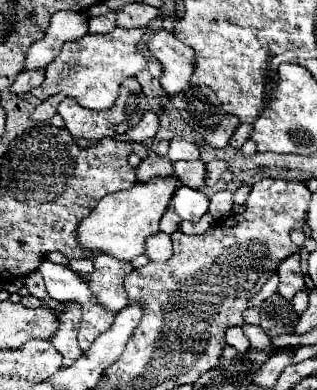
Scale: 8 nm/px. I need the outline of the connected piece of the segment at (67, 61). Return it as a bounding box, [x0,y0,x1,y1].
[31,28,147,110]

